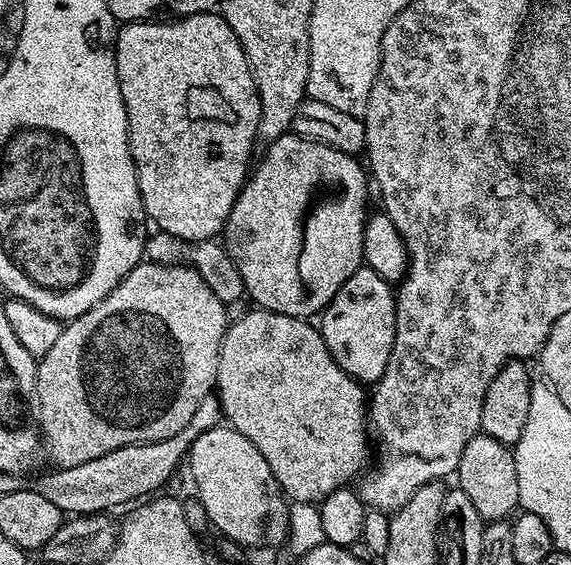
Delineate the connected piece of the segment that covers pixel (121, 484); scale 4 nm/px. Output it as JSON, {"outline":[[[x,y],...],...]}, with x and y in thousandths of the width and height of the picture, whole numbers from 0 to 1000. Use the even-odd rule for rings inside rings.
{"outline":[[[378,699],[350,710],[336,742],[308,766],[305,775],[287,781],[240,784],[196,796],[145,823],[112,827],[81,842],[70,842],[56,865],[98,894],[116,912],[180,910],[196,897],[214,894],[280,864],[305,837],[312,823],[327,811],[333,791],[354,766],[387,750],[389,713]]]}

